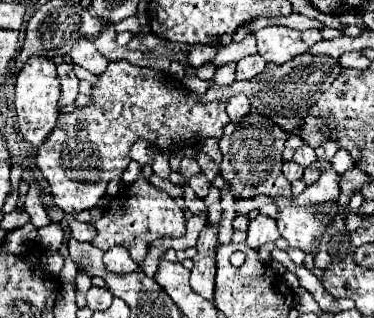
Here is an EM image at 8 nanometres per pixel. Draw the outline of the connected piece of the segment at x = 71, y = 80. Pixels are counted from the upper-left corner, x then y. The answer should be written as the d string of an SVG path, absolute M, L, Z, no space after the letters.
M59 64L57 66L57 72L59 72L59 78L61 78L61 100L59 100L59 110L63 110L65 106L73 104L77 94L79 94L79 80L77 76L73 74L73 68L71 64Z

